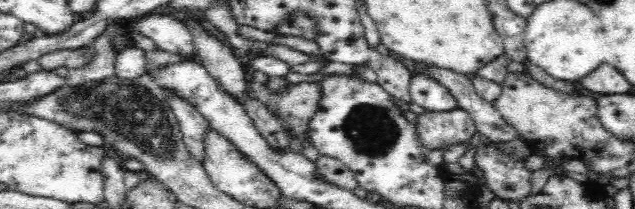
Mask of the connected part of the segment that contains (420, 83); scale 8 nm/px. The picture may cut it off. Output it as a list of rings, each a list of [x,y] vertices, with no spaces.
[[[413,75],[409,93],[412,102],[426,111],[452,111],[459,107],[456,98],[446,88],[425,75]]]

